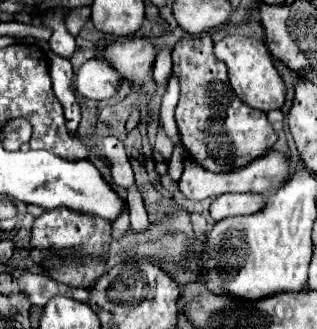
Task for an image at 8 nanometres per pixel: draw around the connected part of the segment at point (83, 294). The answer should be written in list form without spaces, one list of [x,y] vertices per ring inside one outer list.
[[[24,271],[18,277],[18,285],[24,293],[24,297],[38,307],[44,307],[44,303],[48,299],[52,299],[54,295],[66,295],[72,297],[76,301],[88,301],[88,289],[84,287],[70,287],[58,281],[52,281],[46,273],[28,273]]]

